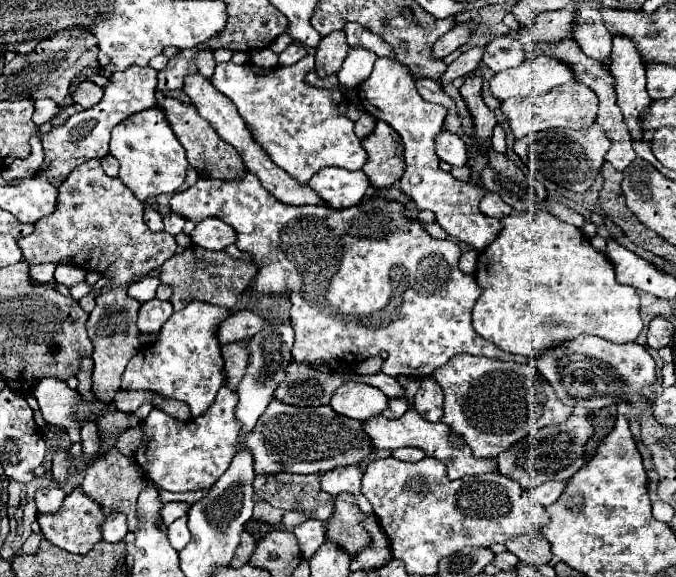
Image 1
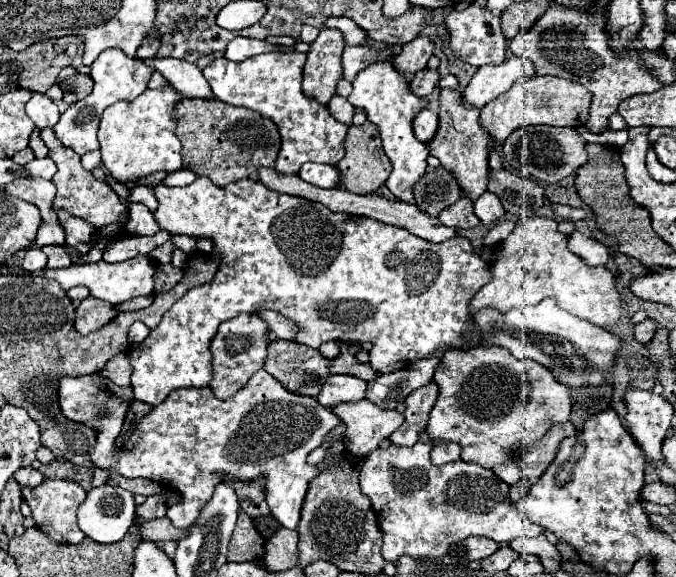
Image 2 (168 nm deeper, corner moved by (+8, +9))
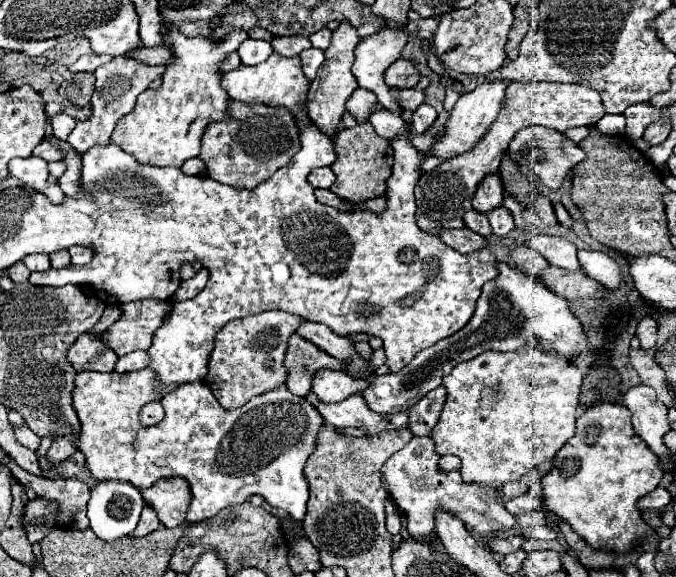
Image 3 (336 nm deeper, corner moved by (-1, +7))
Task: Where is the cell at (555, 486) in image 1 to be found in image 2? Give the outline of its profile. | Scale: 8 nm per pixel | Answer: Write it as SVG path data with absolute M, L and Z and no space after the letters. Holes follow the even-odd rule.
M518 481L516 485L510 487L510 501L516 505L518 501L524 499L524 495L530 491L530 483L528 481Z

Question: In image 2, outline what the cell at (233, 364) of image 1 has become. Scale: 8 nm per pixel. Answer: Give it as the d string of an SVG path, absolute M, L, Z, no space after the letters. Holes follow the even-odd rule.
M238 315L228 319L218 327L218 333L212 339L210 351L212 351L212 381L210 389L218 399L230 399L234 393L238 393L248 379L264 367L266 355L268 355L268 325L258 315Z

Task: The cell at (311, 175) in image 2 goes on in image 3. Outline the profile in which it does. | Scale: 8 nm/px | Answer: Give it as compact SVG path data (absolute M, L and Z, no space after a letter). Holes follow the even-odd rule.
M321 167L309 173L309 183L313 187L321 187L321 189L329 189L335 183L335 173L331 171L331 167Z

